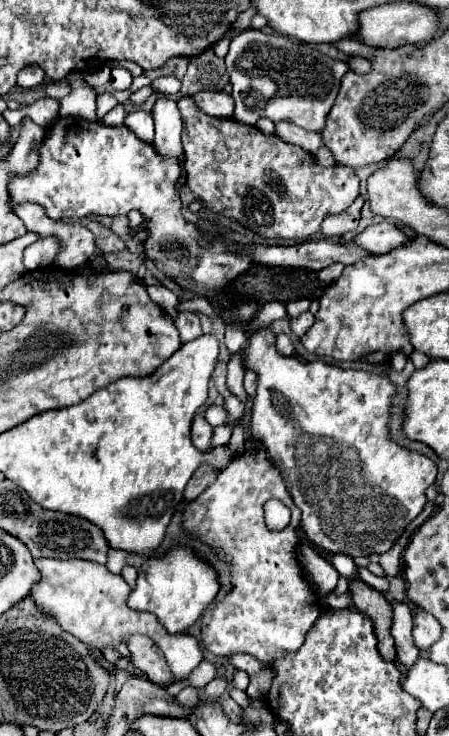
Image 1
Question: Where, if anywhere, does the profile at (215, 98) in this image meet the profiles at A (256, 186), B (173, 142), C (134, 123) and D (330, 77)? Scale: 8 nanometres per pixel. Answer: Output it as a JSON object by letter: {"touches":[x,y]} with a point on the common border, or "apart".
{"A":{"touches":[207,113]},"B":"apart","C":"apart","D":{"touches":[234,104]}}

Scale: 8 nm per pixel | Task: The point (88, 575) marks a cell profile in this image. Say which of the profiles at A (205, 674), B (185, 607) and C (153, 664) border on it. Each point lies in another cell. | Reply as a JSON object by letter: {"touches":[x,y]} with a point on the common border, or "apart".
{"A":{"touches":[194,669]},"B":{"touches":[151,613]},"C":{"touches":[157,647]}}

